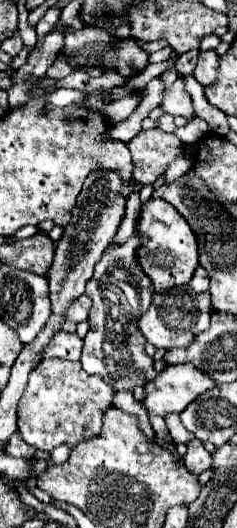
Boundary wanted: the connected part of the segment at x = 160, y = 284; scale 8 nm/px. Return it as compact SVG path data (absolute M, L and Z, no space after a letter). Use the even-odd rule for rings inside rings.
M149 199L141 205L141 213L137 219L137 231L145 235L145 243L141 243L141 251L137 251L137 261L141 263L141 269L151 279L155 291L165 291L175 285L185 285L193 277L199 255L197 255L197 239L191 231L191 227L177 215L175 207L171 203L165 203L163 199Z

